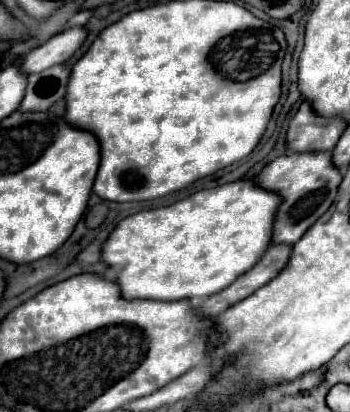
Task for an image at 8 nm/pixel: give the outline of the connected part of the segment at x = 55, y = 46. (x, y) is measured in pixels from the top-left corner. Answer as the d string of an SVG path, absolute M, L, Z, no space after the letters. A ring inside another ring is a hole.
M74 26L56 34L46 44L42 44L40 48L34 48L30 54L24 56L22 70L32 74L32 72L42 72L54 64L66 62L84 44L86 36L88 36L86 26Z

